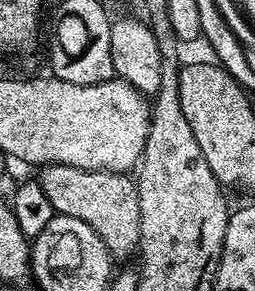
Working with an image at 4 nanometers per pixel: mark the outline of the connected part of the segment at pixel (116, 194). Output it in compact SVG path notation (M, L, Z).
M50 164L39 167L38 174L42 192L46 192L53 211L90 224L90 228L98 232L102 244L106 244L113 259L128 258L131 254L133 257L139 251L142 212L136 178L131 173L119 174L109 170L74 168L70 164Z

